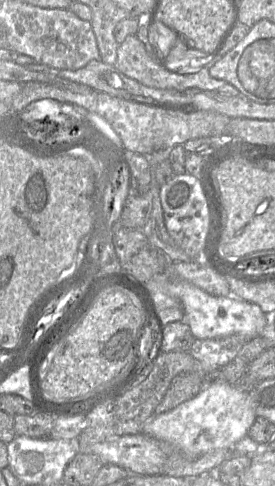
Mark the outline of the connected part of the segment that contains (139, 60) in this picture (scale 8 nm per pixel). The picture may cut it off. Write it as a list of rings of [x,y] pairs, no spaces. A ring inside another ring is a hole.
[[[129,35],[119,44],[117,49],[117,60],[115,68],[129,78],[132,78],[148,87],[164,90],[187,90],[197,88],[211,92],[218,92],[225,95],[238,96],[242,95],[234,86],[228,82],[211,77],[209,68],[213,60],[193,73],[178,73],[166,69],[159,58],[153,58],[147,51],[144,44],[139,40],[137,35]]]

